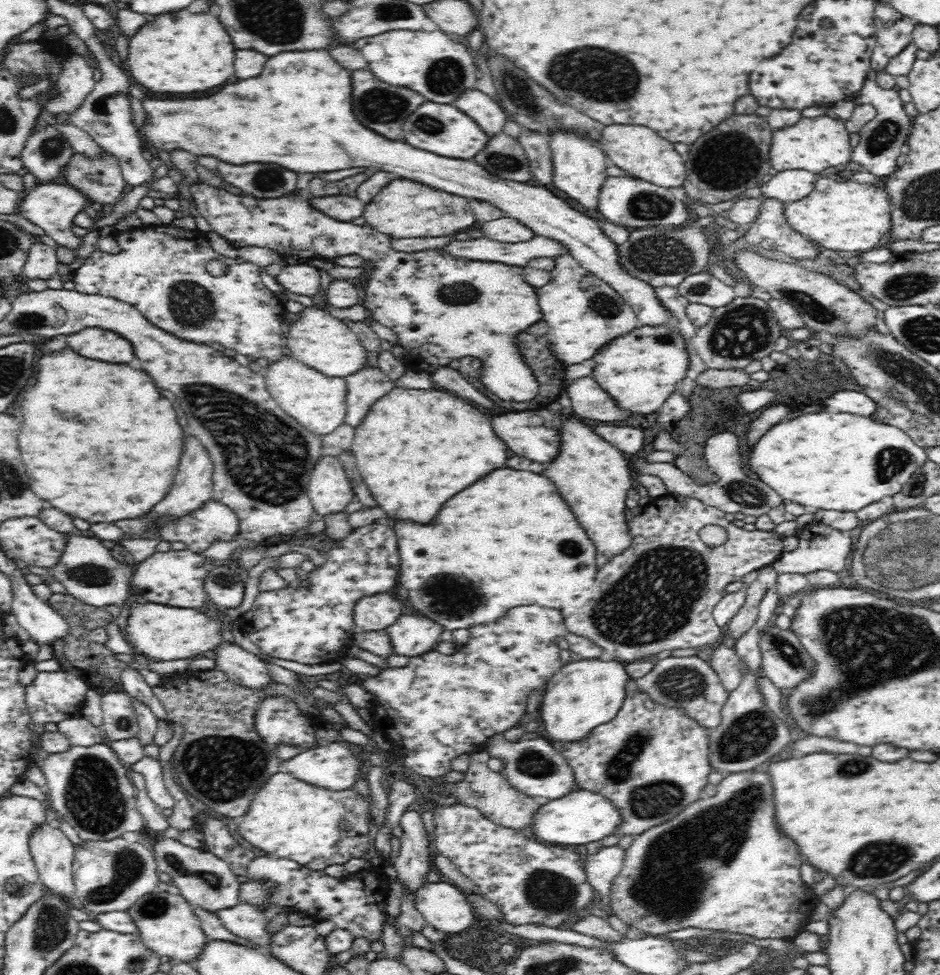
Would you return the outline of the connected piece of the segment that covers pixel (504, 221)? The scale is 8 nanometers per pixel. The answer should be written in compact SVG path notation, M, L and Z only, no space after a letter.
M506 216L480 224L480 232L484 234L484 239L504 244L526 242L535 235L534 231L520 224L519 220Z

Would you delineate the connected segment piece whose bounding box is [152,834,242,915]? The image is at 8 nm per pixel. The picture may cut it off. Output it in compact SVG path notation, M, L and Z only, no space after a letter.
M162 834L157 836L158 841L152 851L158 869L172 877L174 885L179 888L181 895L192 907L200 906L202 910L217 915L221 910L234 908L242 902L241 884L227 866L228 862L218 859L210 851L194 849L183 845L180 841L166 838Z

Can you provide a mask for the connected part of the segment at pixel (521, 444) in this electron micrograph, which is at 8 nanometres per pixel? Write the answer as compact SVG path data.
M530 410L530 412L516 412L516 414L506 414L506 416L496 416L492 420L492 428L494 432L506 442L506 446L524 456L524 458L530 458L534 462L540 462L540 464L550 464L558 458L560 450L562 450L562 424L564 424L564 418L562 416L556 416L548 410Z

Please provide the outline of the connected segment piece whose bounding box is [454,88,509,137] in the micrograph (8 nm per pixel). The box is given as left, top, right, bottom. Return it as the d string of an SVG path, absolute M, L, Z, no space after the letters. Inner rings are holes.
M476 88L461 94L454 106L460 108L460 112L468 114L488 137L502 133L504 124L509 120L492 97Z

